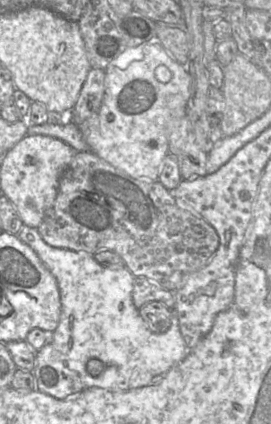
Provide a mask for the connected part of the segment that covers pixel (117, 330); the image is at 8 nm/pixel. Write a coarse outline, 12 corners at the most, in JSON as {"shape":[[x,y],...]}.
{"shape":[[27,241],[57,280],[50,341],[85,389],[151,384],[186,358],[177,314],[156,334],[135,276]]}

